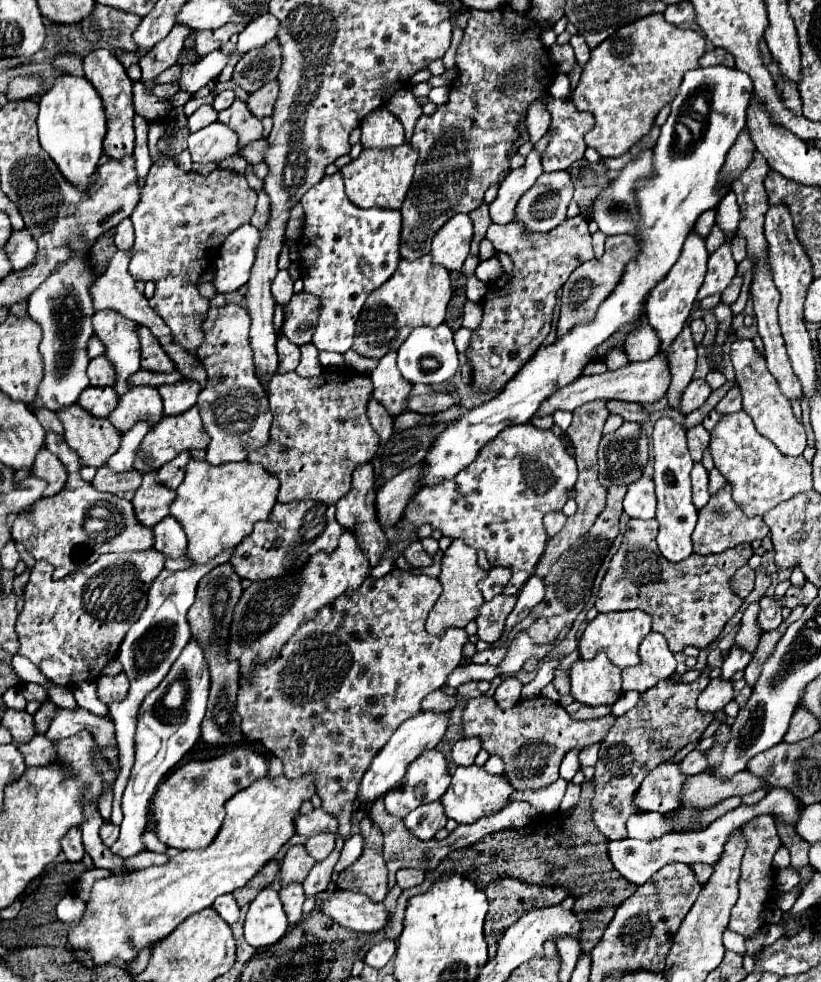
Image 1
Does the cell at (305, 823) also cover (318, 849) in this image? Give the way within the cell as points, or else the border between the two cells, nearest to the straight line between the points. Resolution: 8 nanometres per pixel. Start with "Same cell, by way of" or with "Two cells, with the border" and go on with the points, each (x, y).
Two cells, with the border (307, 839), (310, 836), (320, 834), (320, 832), (334, 833)

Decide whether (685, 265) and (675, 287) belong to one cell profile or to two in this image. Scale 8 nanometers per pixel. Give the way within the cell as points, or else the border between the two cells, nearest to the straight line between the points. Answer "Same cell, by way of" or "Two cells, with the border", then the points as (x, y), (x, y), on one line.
Same cell, by way of (679, 276)

